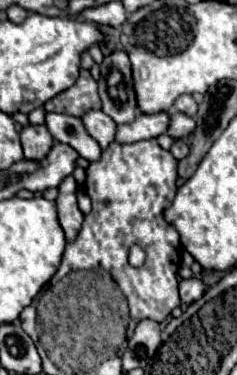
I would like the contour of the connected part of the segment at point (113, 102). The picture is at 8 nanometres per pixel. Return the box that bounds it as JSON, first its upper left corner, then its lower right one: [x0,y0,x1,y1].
[98,51,138,123]

